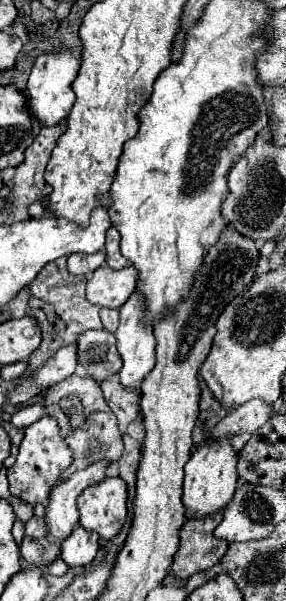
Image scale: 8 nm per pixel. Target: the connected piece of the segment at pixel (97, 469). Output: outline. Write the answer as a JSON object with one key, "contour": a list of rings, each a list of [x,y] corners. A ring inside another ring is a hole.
{"contour":[[[98,461],[82,471],[72,473],[66,481],[58,483],[50,497],[48,497],[48,505],[46,505],[46,513],[44,513],[44,521],[48,527],[48,539],[60,543],[64,541],[74,525],[78,523],[78,509],[76,509],[76,497],[90,485],[100,483],[106,475],[104,469],[108,467],[108,461]]]}

